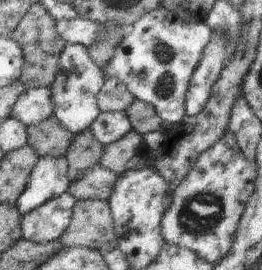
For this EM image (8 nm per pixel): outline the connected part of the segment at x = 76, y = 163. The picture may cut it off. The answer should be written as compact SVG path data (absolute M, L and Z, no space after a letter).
M90 129L73 134L65 158L69 181L80 179L86 169L99 165L104 146L94 137Z

